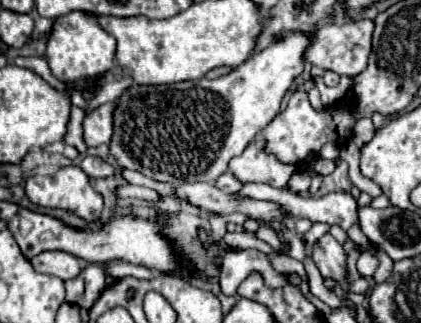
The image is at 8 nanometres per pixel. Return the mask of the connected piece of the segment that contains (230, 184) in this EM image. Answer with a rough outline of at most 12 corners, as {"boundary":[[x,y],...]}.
{"boundary":[[223,172],[215,182],[215,188],[233,194],[241,188],[241,182],[233,174]]}

